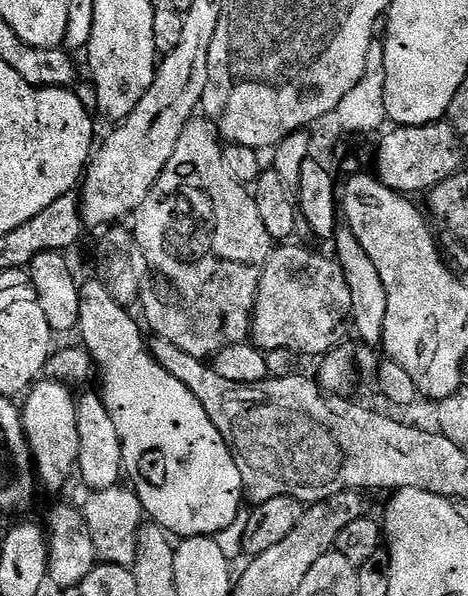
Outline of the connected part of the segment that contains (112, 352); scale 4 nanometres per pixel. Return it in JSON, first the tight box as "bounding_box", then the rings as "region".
{"bounding_box":[29,252,245,538],"region":[[[46,252],[39,254],[29,265],[29,275],[31,284],[37,290],[38,301],[41,302],[41,310],[44,311],[46,321],[52,333],[65,334],[76,328],[79,322],[79,336],[82,347],[91,353],[94,363],[103,367],[103,388],[101,387],[101,395],[105,402],[105,410],[109,410],[109,418],[113,418],[113,426],[117,426],[117,438],[121,438],[121,446],[123,447],[123,466],[126,475],[131,476],[130,483],[133,490],[139,495],[139,501],[143,503],[143,511],[154,523],[164,528],[172,537],[186,538],[189,536],[209,536],[214,537],[215,532],[223,532],[235,519],[239,516],[239,507],[245,504],[245,493],[243,490],[243,479],[241,478],[241,470],[237,470],[237,462],[233,458],[233,454],[229,450],[229,446],[225,442],[225,438],[221,438],[221,434],[217,430],[217,426],[213,426],[213,422],[209,422],[209,414],[205,414],[205,406],[201,406],[201,402],[197,402],[197,398],[193,398],[193,390],[189,390],[189,386],[181,386],[181,382],[177,382],[177,378],[173,378],[173,374],[169,374],[169,370],[165,370],[151,355],[148,341],[143,340],[144,329],[141,327],[140,321],[130,316],[128,309],[124,305],[117,303],[113,296],[109,294],[109,290],[98,278],[91,278],[83,284],[80,290],[73,276],[73,272],[67,262],[68,257],[64,253]]]}

